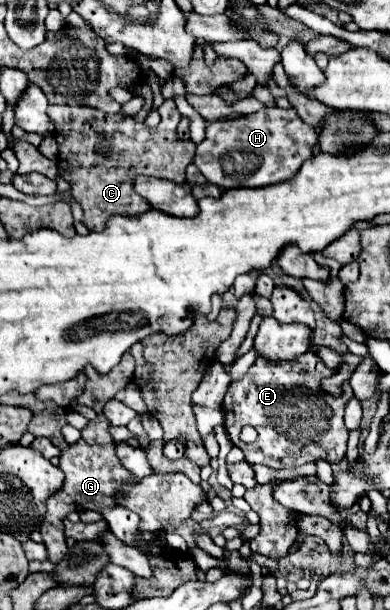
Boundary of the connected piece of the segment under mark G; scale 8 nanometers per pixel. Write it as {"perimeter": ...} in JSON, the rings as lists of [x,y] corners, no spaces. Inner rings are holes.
{"perimeter":[[[103,413],[97,415],[97,419],[89,421],[87,427],[81,429],[81,439],[75,445],[69,445],[61,459],[59,459],[59,467],[65,473],[65,481],[63,487],[47,501],[47,513],[41,521],[41,537],[43,543],[47,547],[47,559],[57,565],[63,555],[67,553],[67,545],[63,539],[63,525],[61,525],[61,517],[65,517],[71,511],[83,511],[83,509],[93,509],[99,511],[101,507],[115,507],[115,493],[117,489],[121,489],[125,483],[125,479],[133,477],[127,469],[121,467],[117,455],[115,455],[115,445],[113,439],[109,435],[109,423],[103,417]]]}

